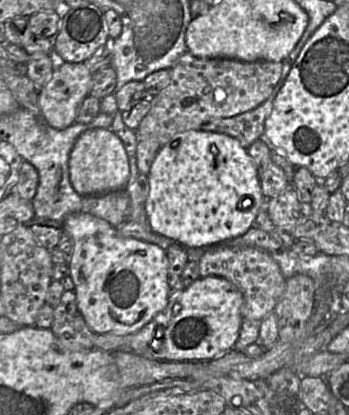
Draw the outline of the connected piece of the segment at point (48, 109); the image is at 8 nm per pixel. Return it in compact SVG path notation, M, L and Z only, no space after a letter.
M65 61L53 70L49 81L39 88L39 106L45 123L56 129L65 129L75 123L79 108L92 87L93 73L83 62Z

